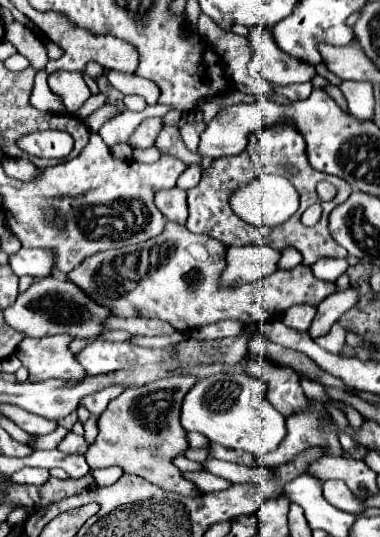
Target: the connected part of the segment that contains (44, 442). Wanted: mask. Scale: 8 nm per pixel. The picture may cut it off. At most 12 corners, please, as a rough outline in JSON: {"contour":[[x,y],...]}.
{"contour":[[58,424],[52,434],[38,436],[34,450],[52,450],[68,430]]}

